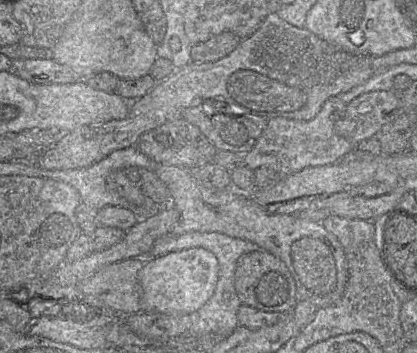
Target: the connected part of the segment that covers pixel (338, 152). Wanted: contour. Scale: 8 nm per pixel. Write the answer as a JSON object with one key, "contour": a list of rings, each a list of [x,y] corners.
{"contour":[[[337,96],[328,98],[317,115],[310,120],[295,120],[284,117],[268,119],[267,125],[257,139],[254,147],[245,154],[244,165],[252,170],[269,167],[284,175],[298,172],[306,167],[332,164],[339,161],[345,154],[354,149],[350,141],[338,135],[334,130],[335,123],[342,118],[347,104]]]}

